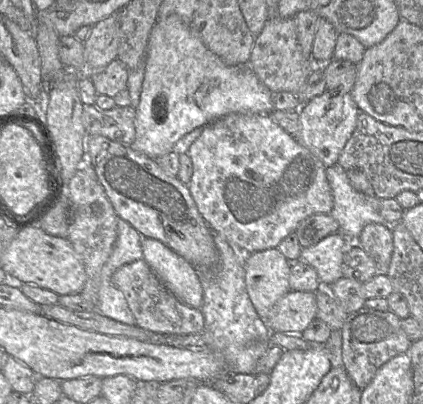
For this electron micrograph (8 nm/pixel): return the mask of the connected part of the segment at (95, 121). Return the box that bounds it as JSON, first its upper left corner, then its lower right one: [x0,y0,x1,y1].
[82,105,136,146]

